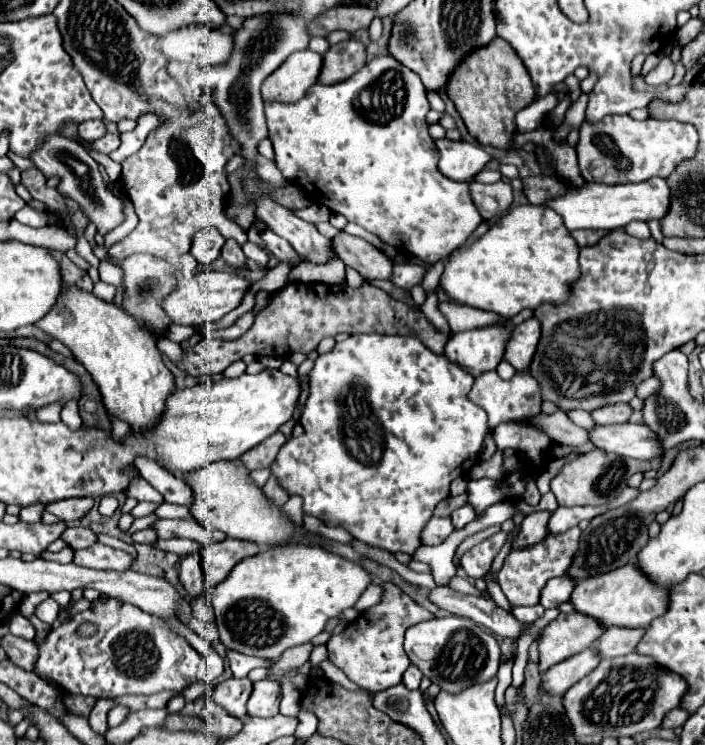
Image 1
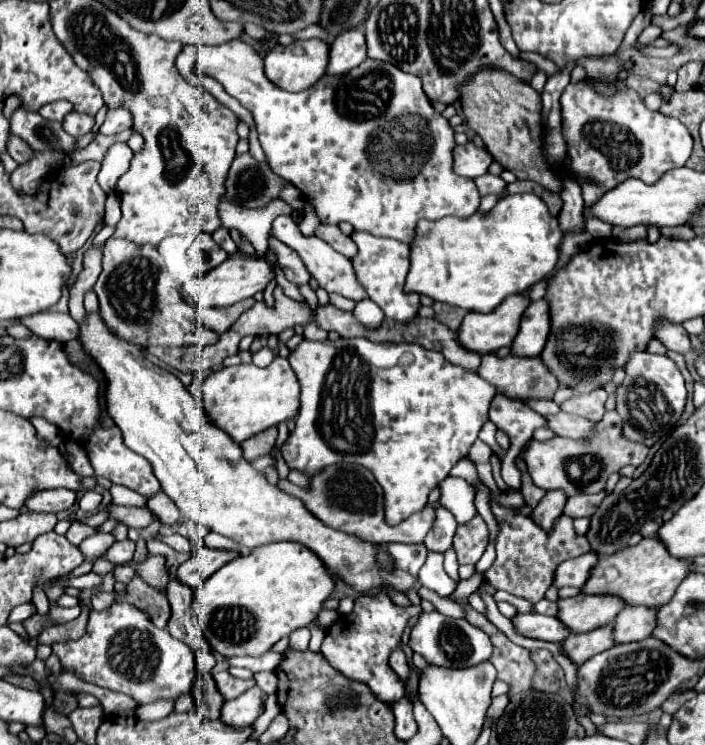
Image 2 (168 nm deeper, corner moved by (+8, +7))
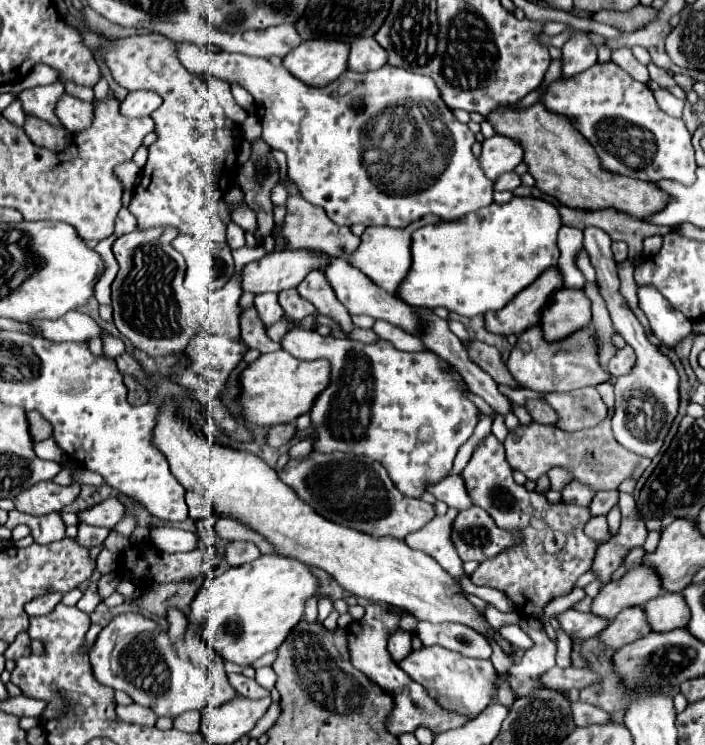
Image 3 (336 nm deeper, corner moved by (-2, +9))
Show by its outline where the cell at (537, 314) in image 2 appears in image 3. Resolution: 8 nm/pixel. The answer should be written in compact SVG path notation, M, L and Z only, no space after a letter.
M560 289L552 295L542 313L542 329L548 341L564 339L566 335L586 327L592 321L592 301L582 289Z

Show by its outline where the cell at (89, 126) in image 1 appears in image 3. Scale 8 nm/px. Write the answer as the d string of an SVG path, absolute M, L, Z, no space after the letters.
M64 91L62 99L58 99L56 103L56 117L70 133L78 133L90 127L92 117L94 117L94 107L92 103L80 101Z

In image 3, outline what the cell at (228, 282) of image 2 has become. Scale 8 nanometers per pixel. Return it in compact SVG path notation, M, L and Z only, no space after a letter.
M282 249L264 255L260 261L248 263L242 271L242 287L250 293L284 291L294 289L310 271L324 269L328 265L326 255L304 249Z

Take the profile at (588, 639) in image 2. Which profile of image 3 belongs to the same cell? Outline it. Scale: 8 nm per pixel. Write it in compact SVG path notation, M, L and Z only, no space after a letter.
M630 607L618 613L616 619L610 621L610 625L600 633L600 639L610 647L624 647L640 637L646 637L652 633L652 627L648 627L646 615L642 607Z

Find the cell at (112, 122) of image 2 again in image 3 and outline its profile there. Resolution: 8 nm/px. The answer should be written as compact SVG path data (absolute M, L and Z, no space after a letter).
M134 91L128 93L128 97L122 101L120 111L126 117L146 117L152 111L156 111L160 105L162 99L154 91Z

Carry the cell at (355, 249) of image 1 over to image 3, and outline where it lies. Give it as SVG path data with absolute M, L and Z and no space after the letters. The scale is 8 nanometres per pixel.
M300 195L288 197L284 225L274 227L272 233L284 237L288 243L288 249L318 249L320 253L326 253L330 257L342 257L342 259L346 259L360 245L360 237L356 237L348 227L338 227L336 223L332 223L320 207L306 203Z

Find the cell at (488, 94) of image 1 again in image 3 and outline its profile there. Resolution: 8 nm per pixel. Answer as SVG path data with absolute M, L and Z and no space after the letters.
M536 103L536 105L522 109L522 111L512 111L510 107L500 107L488 115L488 121L494 125L496 133L520 139L520 143L524 147L524 163L530 169L528 173L536 179L536 187L540 191L556 197L560 201L560 205L566 205L572 209L584 209L584 211L598 211L598 209L612 207L618 213L624 213L632 219L644 221L646 217L660 213L660 209L664 209L672 201L672 199L668 199L668 195L664 195L664 191L660 191L656 187L656 183L644 183L640 179L632 179L632 177L616 175L612 171L604 171L604 167L600 167L600 157L590 147L590 143L574 129L574 125L566 117L550 113L542 103Z

